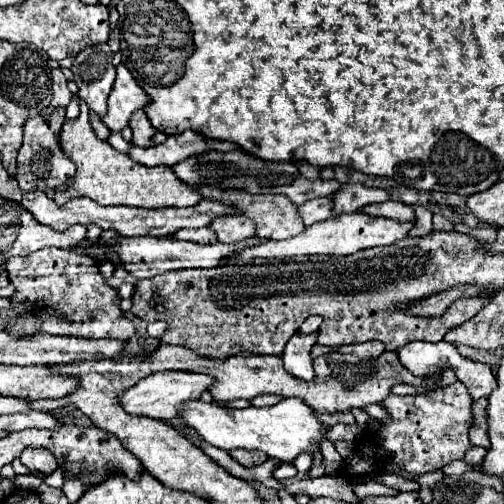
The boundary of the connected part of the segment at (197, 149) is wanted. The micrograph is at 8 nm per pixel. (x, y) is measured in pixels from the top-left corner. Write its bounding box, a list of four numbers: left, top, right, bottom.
[129,130,211,166]

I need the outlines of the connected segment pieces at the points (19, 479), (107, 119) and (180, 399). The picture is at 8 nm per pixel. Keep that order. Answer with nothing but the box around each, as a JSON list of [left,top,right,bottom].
[[14,474,43,489],[103,64,151,132],[121,370,215,420]]

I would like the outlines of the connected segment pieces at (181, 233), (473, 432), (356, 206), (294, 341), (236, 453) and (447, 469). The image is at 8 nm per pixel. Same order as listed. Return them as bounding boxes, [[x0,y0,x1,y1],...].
[[171,228,217,244],[469,398,489,446],[333,184,389,214],[283,332,315,380],[231,450,267,468],[439,460,479,474]]

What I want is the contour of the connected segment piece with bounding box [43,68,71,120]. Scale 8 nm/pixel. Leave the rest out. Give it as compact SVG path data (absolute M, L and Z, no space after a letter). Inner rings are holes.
M57 68L51 72L51 78L53 78L53 100L43 114L43 118L47 118L47 120L51 120L51 116L55 114L57 108L65 108L71 100L71 92L67 88L67 78L63 76L63 72Z

